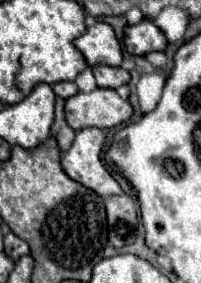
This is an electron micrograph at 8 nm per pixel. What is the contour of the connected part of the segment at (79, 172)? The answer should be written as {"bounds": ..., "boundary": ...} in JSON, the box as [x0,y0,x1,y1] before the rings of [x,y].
{"bounds":[60,127,120,197],"boundary":[[[86,127],[76,133],[72,147],[62,155],[60,163],[64,173],[76,183],[92,189],[100,197],[120,195],[120,185],[102,167],[100,151],[104,145],[104,133],[96,127]]]}

